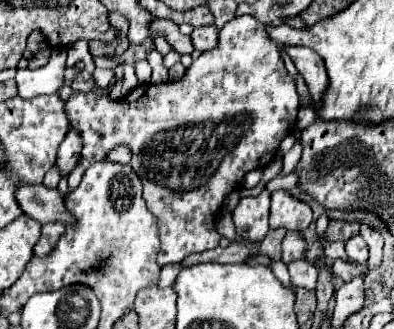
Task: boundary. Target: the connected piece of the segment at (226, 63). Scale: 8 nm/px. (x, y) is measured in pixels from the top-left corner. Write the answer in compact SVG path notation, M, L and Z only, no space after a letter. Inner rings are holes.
M236 16L234 20L226 22L224 28L220 28L220 40L218 40L218 46L212 48L212 50L206 50L202 52L200 58L192 60L190 68L186 70L184 78L178 80L178 82L166 82L166 84L142 84L138 86L136 90L132 90L128 96L124 96L120 102L112 102L108 100L108 96L94 96L92 92L74 92L68 102L66 102L66 112L68 112L68 118L70 118L70 126L74 126L76 130L82 132L84 136L84 148L82 148L82 158L80 158L80 164L70 172L68 176L68 192L74 192L80 184L80 178L86 170L86 166L90 166L92 162L98 162L98 160L104 160L108 150L112 150L112 146L118 146L118 144L126 144L132 148L132 168L136 170L136 174L140 176L142 184L144 184L144 200L146 200L146 206L148 210L156 216L156 222L158 222L158 234L160 234L160 242L162 242L162 248L160 248L160 254L158 254L158 264L160 266L166 266L166 264L174 264L174 262L180 262L184 260L188 254L194 254L194 252L204 252L204 250L210 250L210 248L216 248L218 242L220 242L220 234L216 232L216 226L214 226L214 220L216 220L216 214L222 206L222 200L224 196L238 188L242 184L242 178L246 172L254 170L254 168L264 168L276 154L278 150L278 144L282 142L284 136L288 136L292 132L292 128L296 126L296 114L298 114L298 108L300 108L300 100L298 100L298 94L296 94L296 84L294 84L294 78L288 74L286 66L284 66L284 60L280 58L280 52L278 52L278 46L276 43L270 42L266 32L258 30L258 20L252 18L252 16Z

